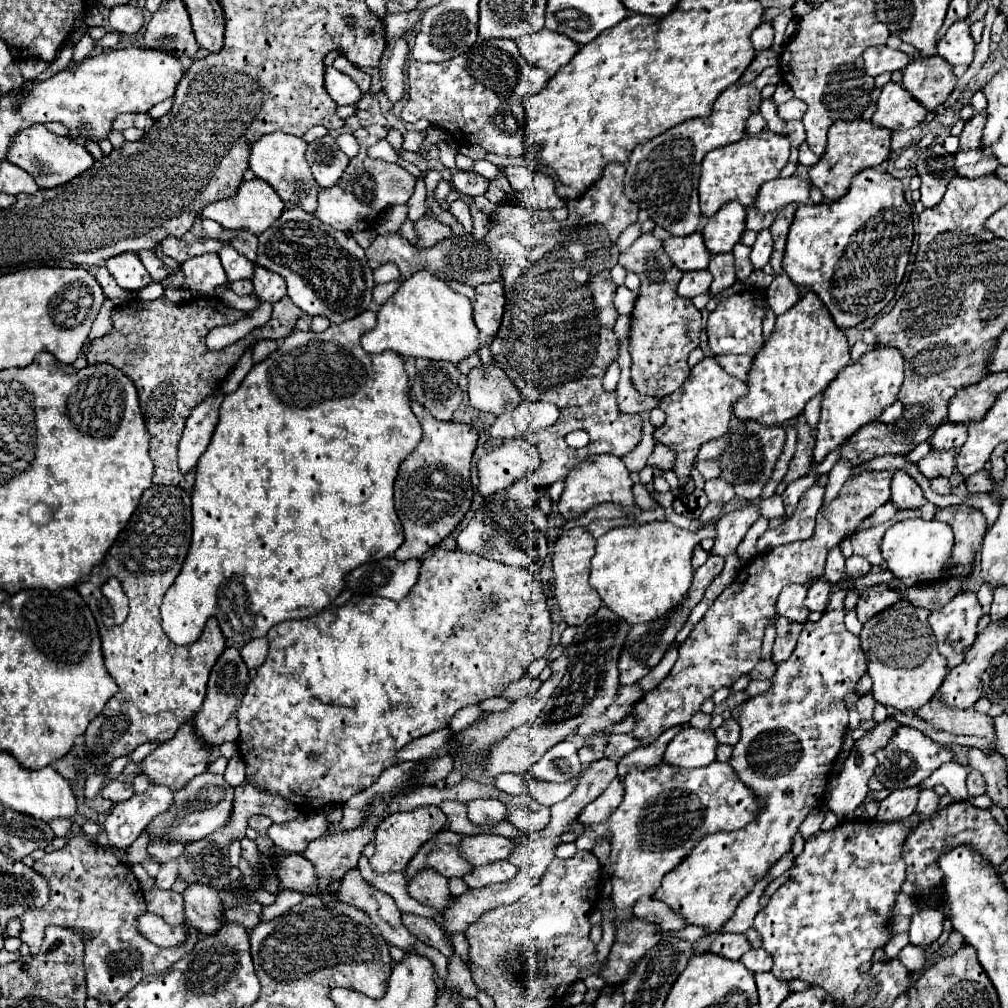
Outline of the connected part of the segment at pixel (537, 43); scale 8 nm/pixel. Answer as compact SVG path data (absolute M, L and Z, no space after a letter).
M543 29L529 37L521 37L515 43L519 45L521 55L529 65L541 67L549 75L555 75L555 71L569 63L579 51L579 43L549 29Z

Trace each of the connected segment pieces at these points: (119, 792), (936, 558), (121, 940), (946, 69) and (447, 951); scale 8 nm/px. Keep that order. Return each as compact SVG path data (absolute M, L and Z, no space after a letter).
M109 781L103 789L101 789L101 797L109 799L113 803L117 801L127 801L129 797L133 797L133 785L125 783L125 781Z
M907 519L901 523L895 523L887 529L883 537L883 559L905 585L917 585L917 583L929 583L933 577L941 577L947 571L947 565L951 561L951 549L953 549L953 531L947 523L939 523L937 519L925 521L925 519Z
M85 835L71 837L63 849L47 853L43 859L35 861L33 871L49 881L49 903L19 917L23 921L19 939L29 945L31 955L36 956L45 927L49 925L87 931L91 935L83 959L87 997L97 999L99 1003L117 1003L143 977L161 973L185 957L199 939L199 933L189 927L189 937L181 947L163 949L147 941L137 928L137 917L146 912L147 907L143 895L135 892L135 873L131 865L119 861L109 847L95 843Z
M939 55L911 61L903 69L903 75L903 87L927 111L935 111L943 105L957 83L953 67Z
M403 913L401 915L403 919L403 925L417 937L421 939L423 943L431 945L431 947L437 947L443 955L451 955L451 945L449 941L445 939L441 927L433 921L433 919L425 919L425 917L417 917L417 915L411 915L411 913Z

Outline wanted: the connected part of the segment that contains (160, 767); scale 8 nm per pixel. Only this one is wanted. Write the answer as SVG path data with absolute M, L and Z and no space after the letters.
M183 723L179 731L175 733L173 739L161 743L155 751L151 751L143 761L141 761L141 773L147 775L147 779L153 785L167 785L173 791L183 789L195 775L203 773L207 769L207 759L213 753L211 747L201 743L191 727L191 723Z

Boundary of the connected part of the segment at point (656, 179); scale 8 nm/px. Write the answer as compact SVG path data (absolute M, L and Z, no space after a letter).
M765 69L749 85L731 85L715 101L713 113L705 119L689 119L667 133L651 139L645 145L637 145L627 161L625 173L625 195L639 205L641 211L649 213L659 227L671 231L673 235L691 235L701 223L697 183L699 169L705 153L739 141L745 135L745 123L749 115L759 111L761 89L769 83L781 83L781 69Z

